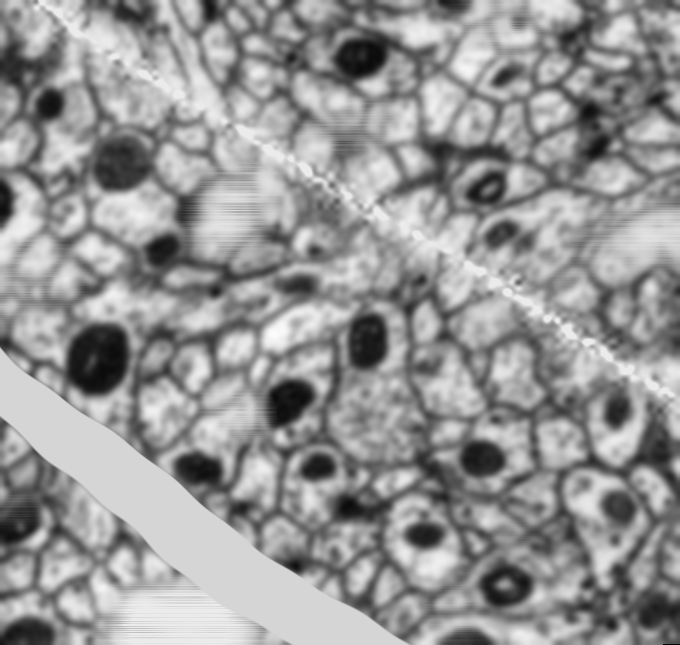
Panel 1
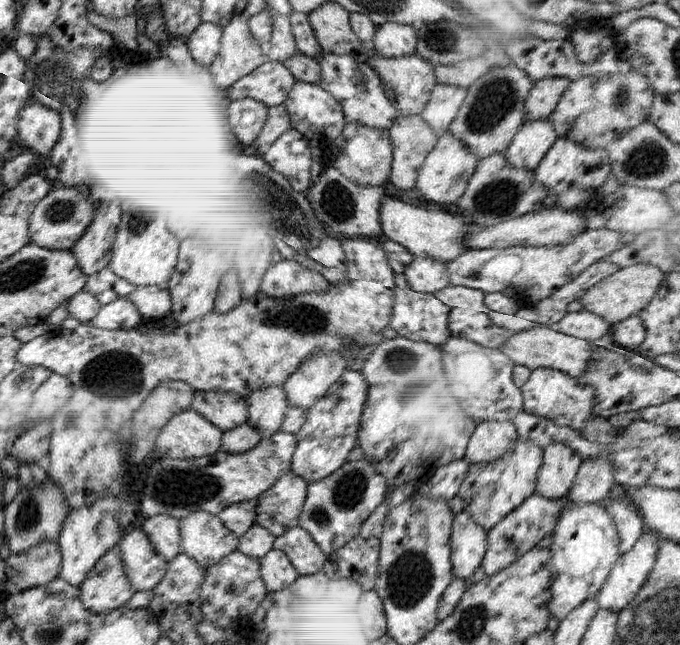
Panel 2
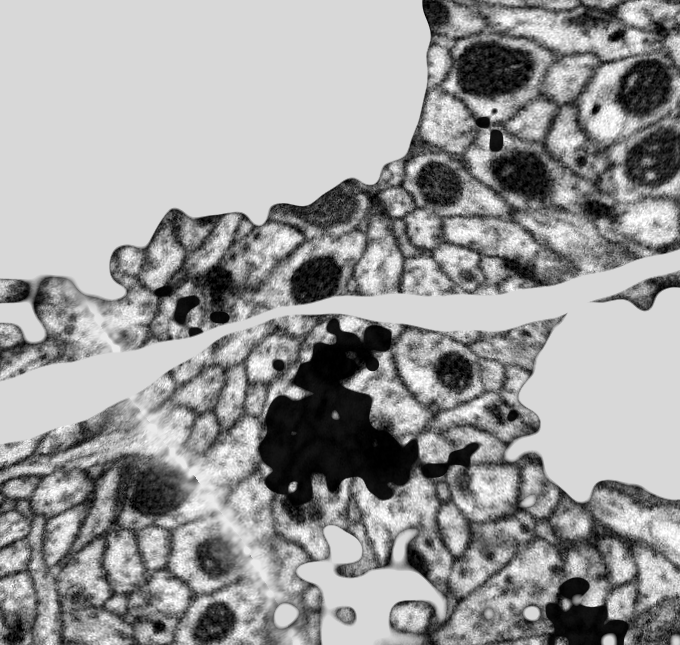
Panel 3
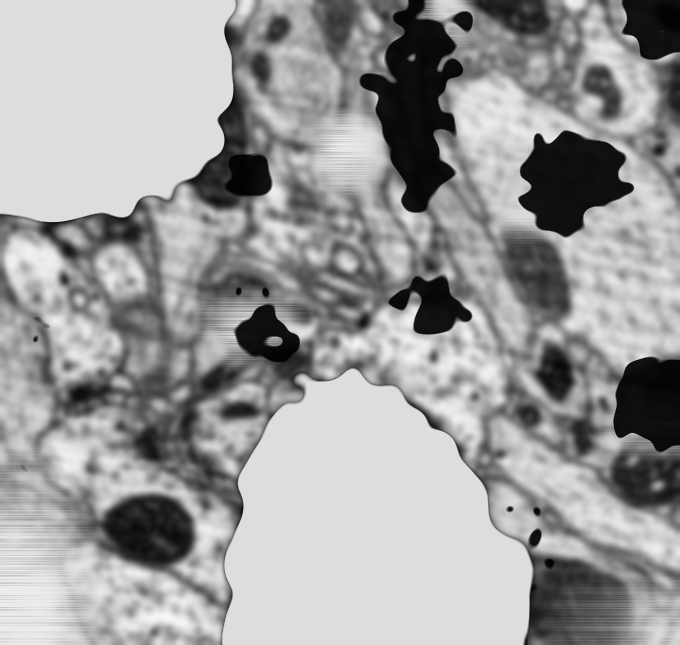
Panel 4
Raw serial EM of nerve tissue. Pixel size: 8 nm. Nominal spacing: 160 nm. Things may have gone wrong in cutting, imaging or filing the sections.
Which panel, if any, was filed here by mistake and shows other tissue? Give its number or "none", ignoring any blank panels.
4

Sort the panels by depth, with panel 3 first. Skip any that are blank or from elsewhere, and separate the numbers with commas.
3, 2, 1

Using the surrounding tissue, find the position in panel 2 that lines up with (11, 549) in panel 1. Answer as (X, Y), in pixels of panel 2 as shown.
(37, 528)

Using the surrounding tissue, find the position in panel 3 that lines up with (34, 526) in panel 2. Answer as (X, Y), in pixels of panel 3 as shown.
(19, 527)

